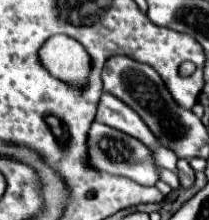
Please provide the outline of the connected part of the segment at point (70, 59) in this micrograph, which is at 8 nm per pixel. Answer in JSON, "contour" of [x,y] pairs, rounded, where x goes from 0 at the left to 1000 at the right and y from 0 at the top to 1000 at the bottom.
{"contour":[[[263,159],[187,232],[196,286],[244,323],[244,341],[397,386],[426,341],[426,250],[397,205],[321,159]]]}

